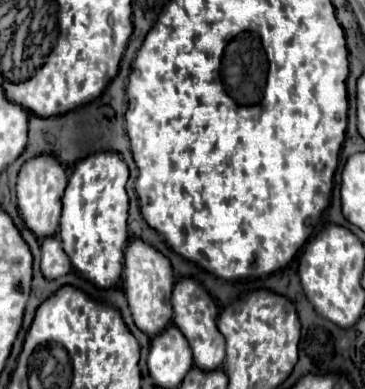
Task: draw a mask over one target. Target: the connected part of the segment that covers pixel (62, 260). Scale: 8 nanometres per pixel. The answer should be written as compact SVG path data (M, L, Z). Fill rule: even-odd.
M56 235L44 237L40 249L42 249L42 273L46 279L56 279L72 269L70 259L68 255L64 255L62 243Z

